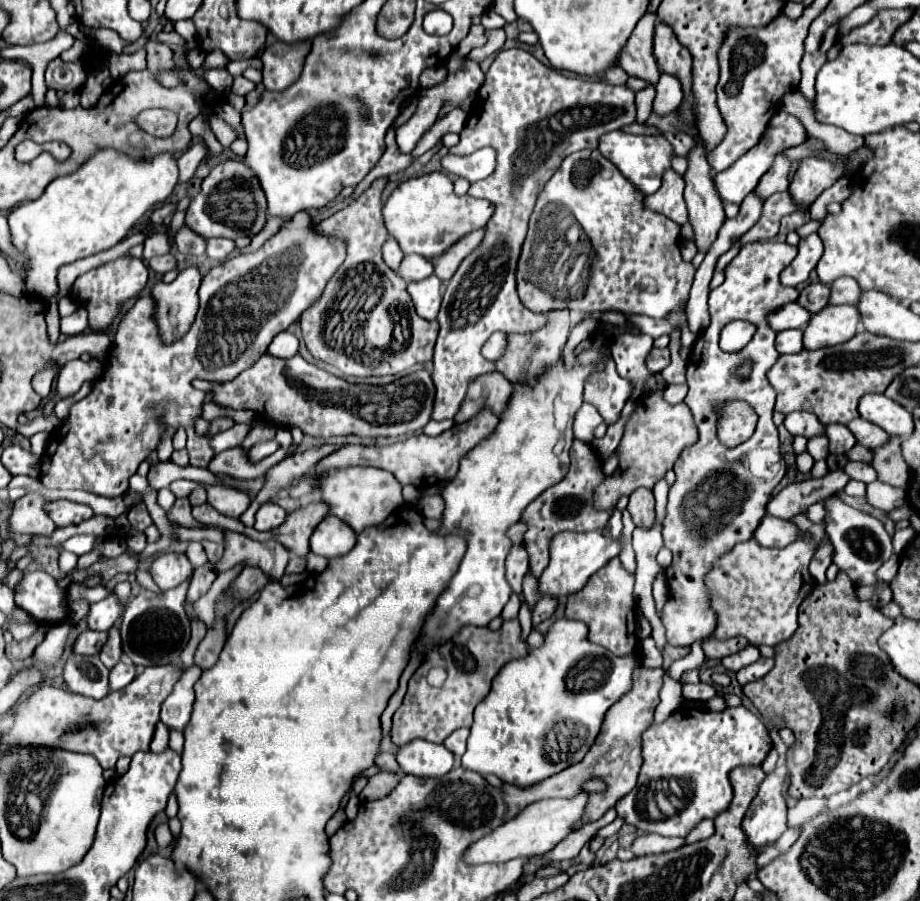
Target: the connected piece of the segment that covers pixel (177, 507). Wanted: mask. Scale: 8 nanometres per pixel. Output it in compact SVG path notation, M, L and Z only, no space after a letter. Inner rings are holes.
M177 498L173 508L167 512L167 516L173 516L173 520L179 524L179 526L185 526L185 528L197 528L201 526L197 520L193 520L191 516L191 506L187 506L189 500L187 498Z

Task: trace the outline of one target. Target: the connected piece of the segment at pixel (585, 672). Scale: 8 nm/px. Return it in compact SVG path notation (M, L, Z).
M559 618L551 624L539 648L529 648L527 656L511 660L503 670L499 670L493 678L491 692L475 708L467 752L463 754L463 768L475 770L481 776L495 774L503 782L525 788L577 764L589 752L601 730L605 712L631 688L633 668L641 660L637 654L615 656L607 648L589 642L587 634L589 628L585 622Z

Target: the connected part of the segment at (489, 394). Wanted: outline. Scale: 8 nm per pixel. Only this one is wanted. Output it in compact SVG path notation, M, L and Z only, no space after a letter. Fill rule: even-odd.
M491 372L491 374L483 374L483 378L475 378L475 382L471 382L471 388L467 388L467 398L461 402L461 408L453 418L455 424L467 422L483 408L501 414L509 402L511 392L513 392L511 382L507 382L507 378L503 378L503 374L499 372Z

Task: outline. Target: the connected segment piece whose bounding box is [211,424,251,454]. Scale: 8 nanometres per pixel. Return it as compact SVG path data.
M235 424L231 430L219 432L219 436L211 438L211 446L213 446L213 450L217 454L223 452L223 450L235 448L235 446L239 446L245 440L245 436L249 434L249 430L251 430L251 424Z

